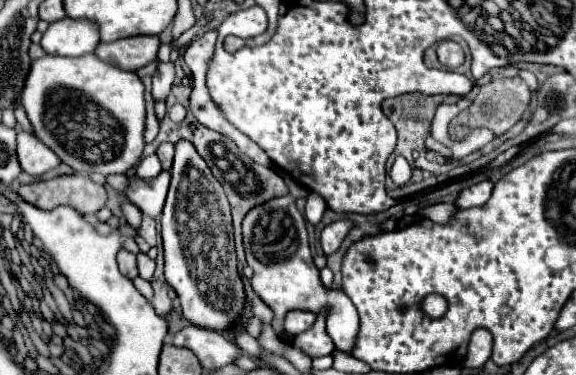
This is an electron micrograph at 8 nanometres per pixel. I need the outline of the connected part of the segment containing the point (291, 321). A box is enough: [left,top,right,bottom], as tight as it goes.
[285,309,315,335]

